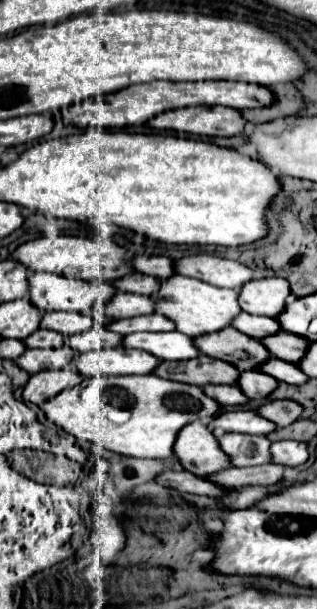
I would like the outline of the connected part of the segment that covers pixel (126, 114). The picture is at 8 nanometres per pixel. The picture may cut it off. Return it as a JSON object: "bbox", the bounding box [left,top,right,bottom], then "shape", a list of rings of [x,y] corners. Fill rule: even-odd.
{"bbox":[54,80,274,127],"shape":[[[153,80],[142,85],[126,87],[126,91],[110,93],[110,95],[100,95],[96,99],[86,99],[80,105],[70,105],[54,115],[62,119],[62,125],[70,127],[126,127],[126,125],[142,125],[154,115],[168,111],[168,109],[178,109],[178,107],[190,107],[190,105],[224,105],[232,109],[252,109],[252,107],[266,107],[274,101],[270,89],[258,87],[254,83],[244,83],[241,81],[228,80],[206,80],[175,82],[166,80]],[[252,97],[252,101],[250,101]],[[268,99],[268,101],[260,101]]]}

